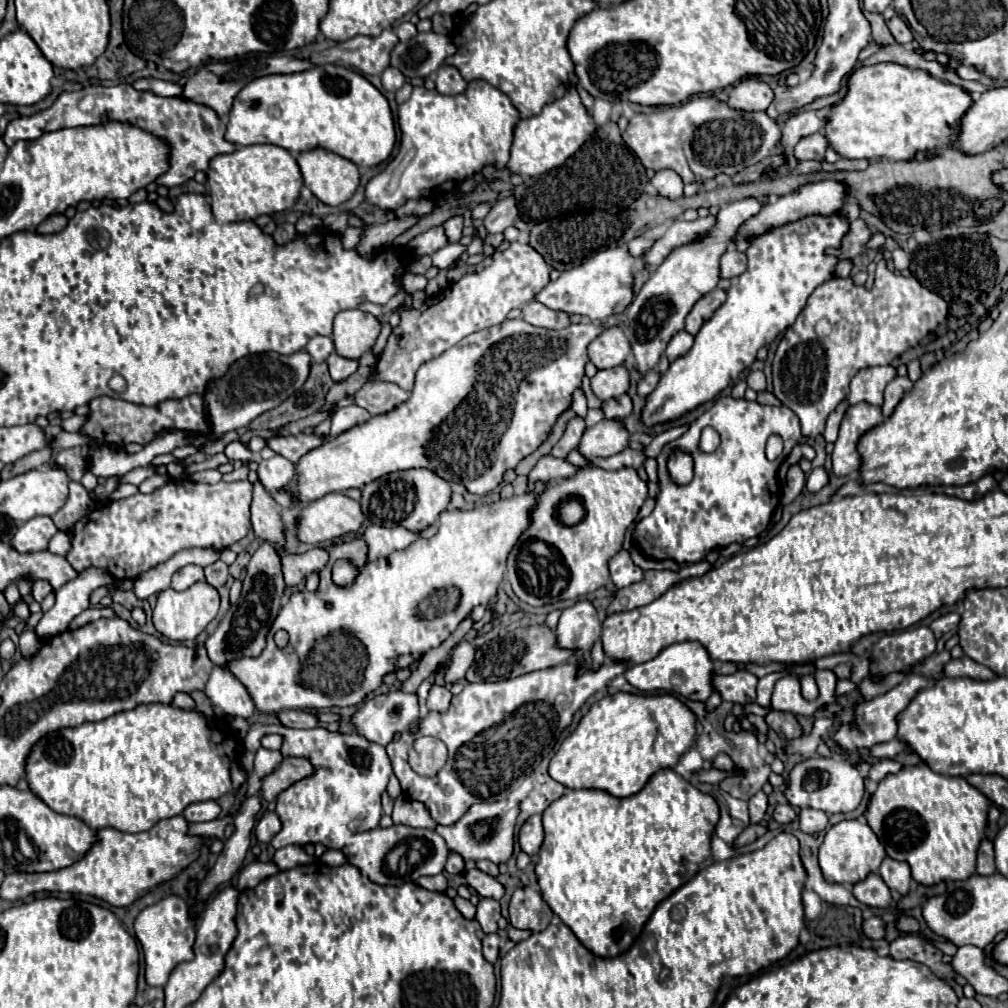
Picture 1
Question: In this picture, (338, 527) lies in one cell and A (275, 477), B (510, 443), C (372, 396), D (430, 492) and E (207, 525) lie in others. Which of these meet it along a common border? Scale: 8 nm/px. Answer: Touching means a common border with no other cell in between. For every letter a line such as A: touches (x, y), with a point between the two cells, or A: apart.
A: apart
B: touches (323, 496)
C: apart
D: touches (361, 510)
E: apart

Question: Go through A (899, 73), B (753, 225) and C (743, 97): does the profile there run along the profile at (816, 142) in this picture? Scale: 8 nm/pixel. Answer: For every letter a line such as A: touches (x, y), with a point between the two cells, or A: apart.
A: touches (825, 138)
B: apart
C: apart

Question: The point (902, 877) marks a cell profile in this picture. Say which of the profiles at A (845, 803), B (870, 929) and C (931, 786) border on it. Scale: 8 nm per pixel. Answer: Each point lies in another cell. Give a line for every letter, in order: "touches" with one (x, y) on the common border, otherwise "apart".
A: apart
B: apart
C: touches (905, 862)

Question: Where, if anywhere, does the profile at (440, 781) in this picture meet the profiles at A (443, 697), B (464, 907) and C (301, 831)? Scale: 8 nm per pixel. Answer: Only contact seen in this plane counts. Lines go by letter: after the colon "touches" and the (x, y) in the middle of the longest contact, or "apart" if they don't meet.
A: touches (444, 710)
B: apart
C: touches (389, 759)

